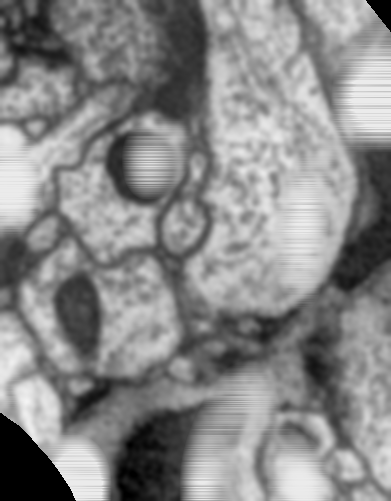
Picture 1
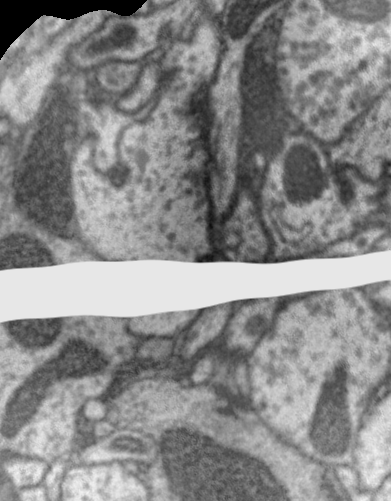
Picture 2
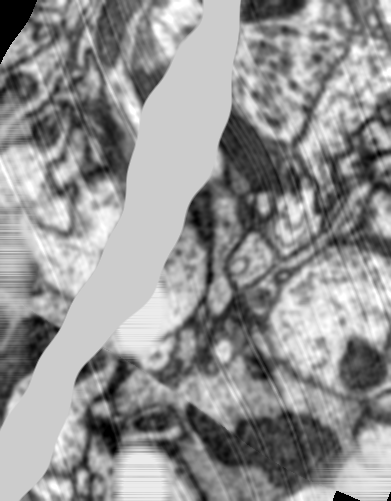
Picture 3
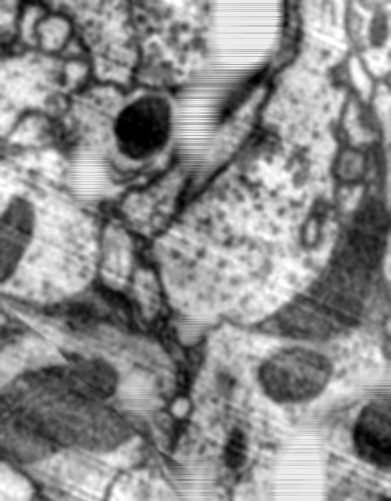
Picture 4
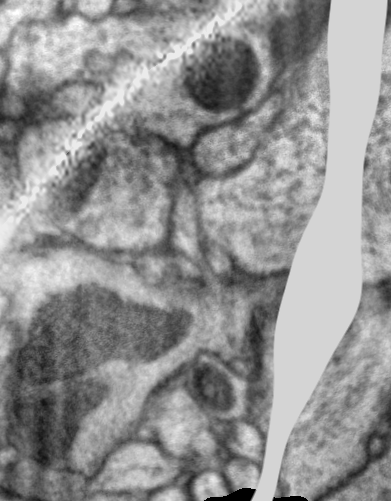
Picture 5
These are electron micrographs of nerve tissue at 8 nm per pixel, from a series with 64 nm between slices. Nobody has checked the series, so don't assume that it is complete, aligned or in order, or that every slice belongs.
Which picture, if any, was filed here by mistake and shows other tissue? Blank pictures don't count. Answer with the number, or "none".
none

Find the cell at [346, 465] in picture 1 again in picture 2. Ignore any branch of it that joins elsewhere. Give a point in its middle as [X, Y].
[22, 473]

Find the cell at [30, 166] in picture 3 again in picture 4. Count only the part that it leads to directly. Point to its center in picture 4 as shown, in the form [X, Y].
[311, 230]

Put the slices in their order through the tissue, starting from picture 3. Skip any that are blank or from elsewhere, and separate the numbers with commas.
3, 2, 4, 5, 1

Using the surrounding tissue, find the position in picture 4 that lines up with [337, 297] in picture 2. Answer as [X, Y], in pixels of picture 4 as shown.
[64, 171]

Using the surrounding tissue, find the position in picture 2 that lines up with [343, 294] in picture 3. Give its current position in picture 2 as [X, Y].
[330, 347]

